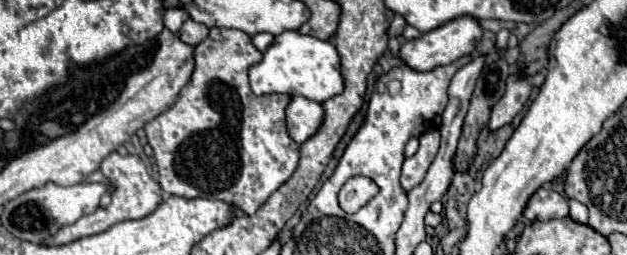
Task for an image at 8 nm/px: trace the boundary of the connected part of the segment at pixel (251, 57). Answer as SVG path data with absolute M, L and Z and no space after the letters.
M211 28L209 36L195 46L193 58L195 70L183 86L177 102L145 124L145 134L159 166L159 186L167 194L223 200L243 214L255 214L271 192L275 192L293 174L299 162L299 146L291 140L285 126L285 108L291 96L253 96L247 68L261 60L261 52L251 44L249 34L241 30Z

